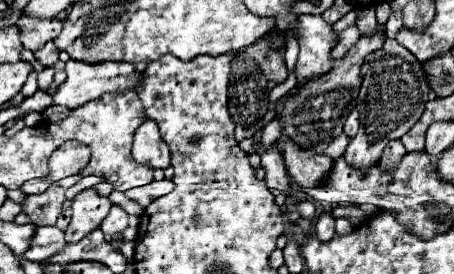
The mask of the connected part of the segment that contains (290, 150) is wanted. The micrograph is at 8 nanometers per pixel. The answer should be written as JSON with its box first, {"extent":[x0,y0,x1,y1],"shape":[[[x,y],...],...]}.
{"extent":[276,140,334,186],"shape":[[[290,140],[276,144],[276,148],[284,156],[286,170],[298,186],[316,186],[332,170],[334,160],[326,154],[306,154]]]}

